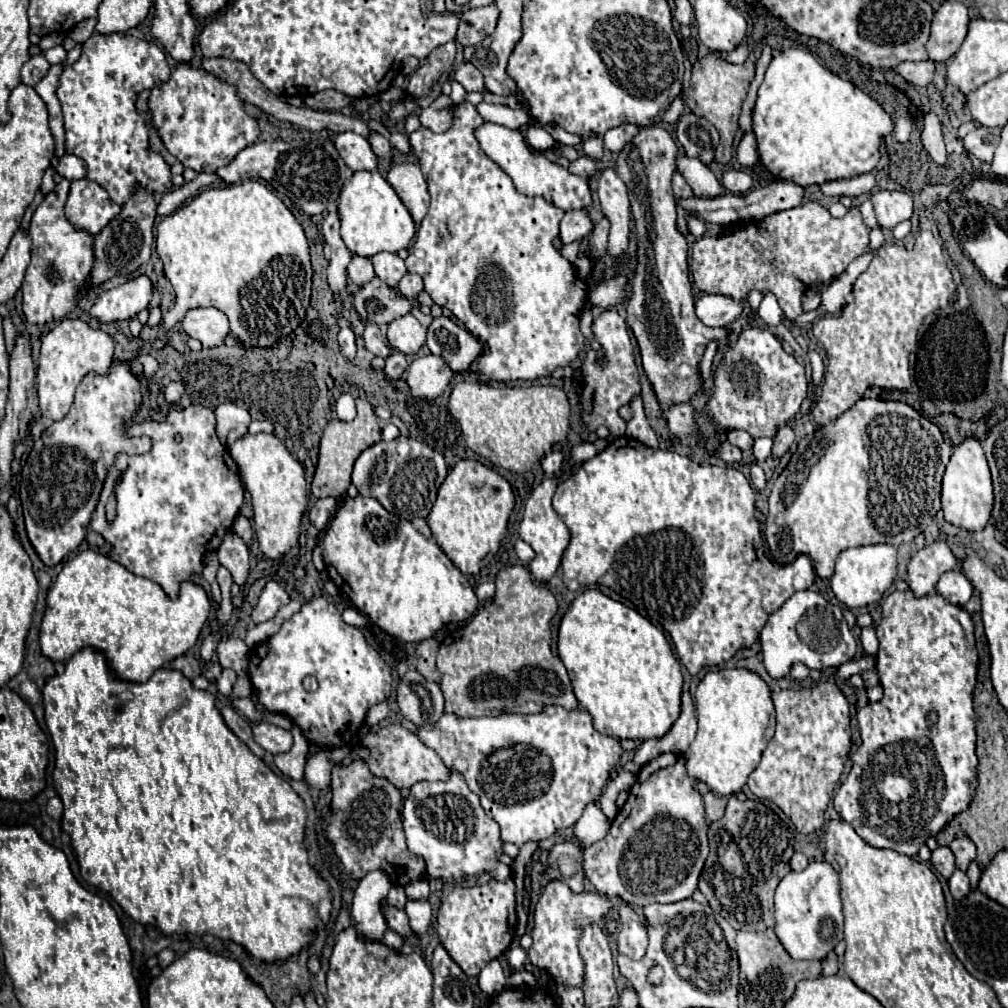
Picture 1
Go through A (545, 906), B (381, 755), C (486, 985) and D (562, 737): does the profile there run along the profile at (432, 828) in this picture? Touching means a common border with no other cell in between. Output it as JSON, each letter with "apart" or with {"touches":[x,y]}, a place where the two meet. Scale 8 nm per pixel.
{"A":"apart","B":{"touches":[432,780]},"C":"apart","D":{"touches":[480,803]}}

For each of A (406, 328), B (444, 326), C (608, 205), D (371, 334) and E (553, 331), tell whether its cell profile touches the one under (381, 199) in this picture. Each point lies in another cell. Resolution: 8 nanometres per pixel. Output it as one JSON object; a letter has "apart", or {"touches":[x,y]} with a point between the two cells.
{"A":"apart","B":"apart","C":"apart","D":"apart","E":{"touches":[413,237]}}

